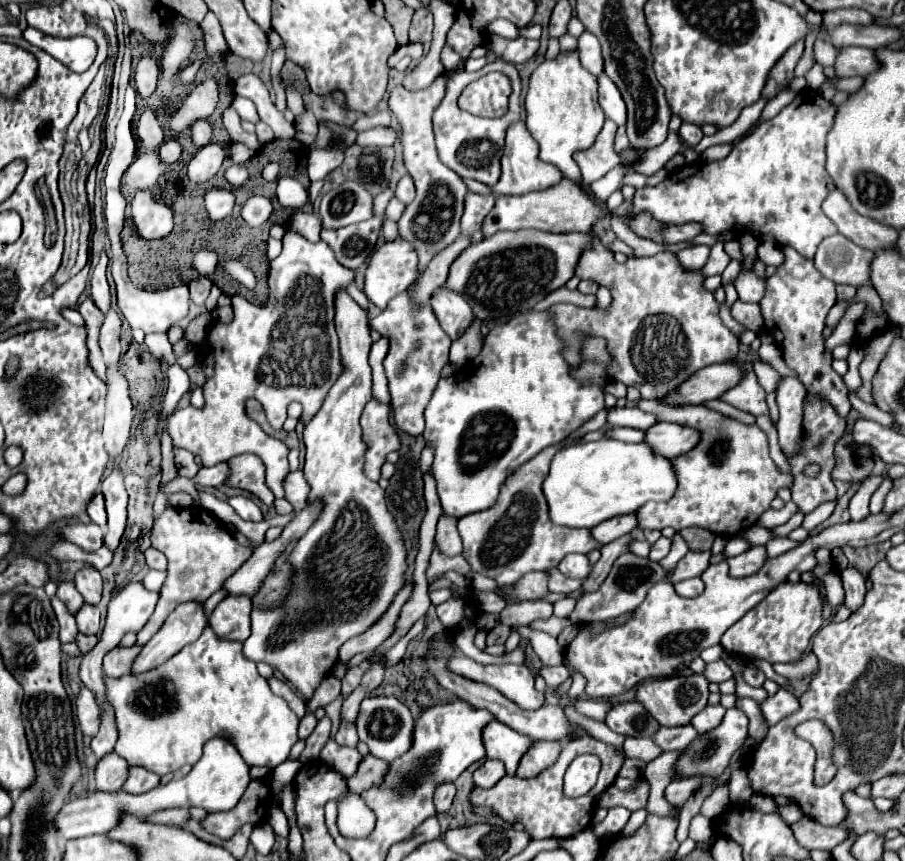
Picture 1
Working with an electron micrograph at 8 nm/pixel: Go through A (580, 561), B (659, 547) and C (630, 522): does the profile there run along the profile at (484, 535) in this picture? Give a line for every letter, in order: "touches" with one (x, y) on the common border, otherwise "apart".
A: touches (570, 553)
B: apart
C: touches (594, 538)

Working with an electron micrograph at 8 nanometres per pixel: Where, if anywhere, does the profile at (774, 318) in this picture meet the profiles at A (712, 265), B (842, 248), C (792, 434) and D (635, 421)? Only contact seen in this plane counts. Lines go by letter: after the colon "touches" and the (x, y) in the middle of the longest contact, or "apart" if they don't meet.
A: apart
B: touches (821, 273)
C: touches (802, 383)
D: apart

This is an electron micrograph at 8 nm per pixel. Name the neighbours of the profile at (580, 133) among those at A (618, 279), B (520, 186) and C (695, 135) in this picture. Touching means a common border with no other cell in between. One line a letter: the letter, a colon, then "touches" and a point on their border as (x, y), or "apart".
A: apart
B: touches (538, 151)
C: apart

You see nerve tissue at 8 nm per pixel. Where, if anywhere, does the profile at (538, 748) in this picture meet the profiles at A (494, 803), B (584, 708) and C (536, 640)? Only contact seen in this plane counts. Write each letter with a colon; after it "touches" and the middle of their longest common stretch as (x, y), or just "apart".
A: touches (544, 768)
B: apart
C: apart

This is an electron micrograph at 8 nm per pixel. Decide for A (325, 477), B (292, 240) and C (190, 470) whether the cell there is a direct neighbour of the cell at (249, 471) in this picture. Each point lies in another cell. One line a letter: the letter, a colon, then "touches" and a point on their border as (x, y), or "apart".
A: apart
B: touches (263, 466)
C: apart

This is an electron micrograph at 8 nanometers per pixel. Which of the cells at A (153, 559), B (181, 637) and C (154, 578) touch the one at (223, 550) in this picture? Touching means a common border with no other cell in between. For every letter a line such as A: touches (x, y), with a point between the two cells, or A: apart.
A: touches (163, 554)
B: touches (170, 614)
C: touches (163, 581)

